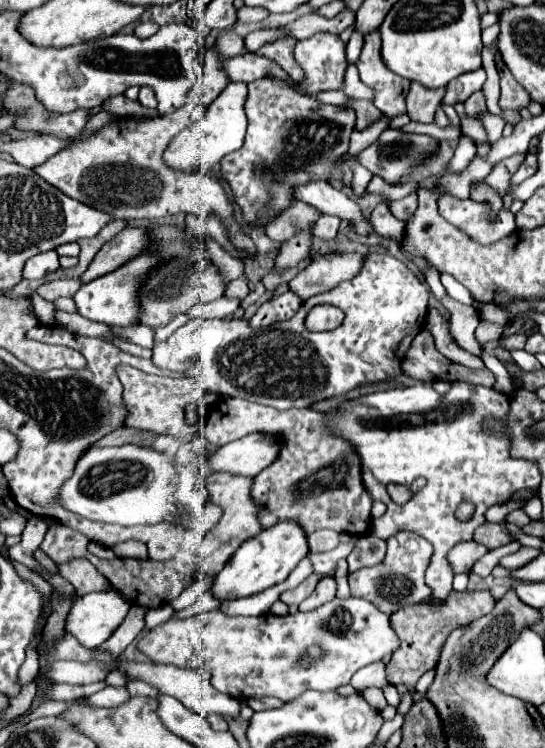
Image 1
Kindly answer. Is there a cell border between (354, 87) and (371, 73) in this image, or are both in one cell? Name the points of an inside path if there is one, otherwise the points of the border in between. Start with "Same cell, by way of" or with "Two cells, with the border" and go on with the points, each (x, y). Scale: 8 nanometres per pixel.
Two cells, with the border (355, 64), (357, 70), (359, 71), (362, 83), (364, 83), (364, 85), (367, 85), (369, 88), (372, 88), (373, 92), (375, 93), (373, 102)

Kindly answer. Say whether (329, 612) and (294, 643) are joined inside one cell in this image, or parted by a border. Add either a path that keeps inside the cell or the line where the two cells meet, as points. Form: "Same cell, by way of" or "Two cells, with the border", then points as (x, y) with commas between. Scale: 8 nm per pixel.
Same cell, by way of (309, 625)

